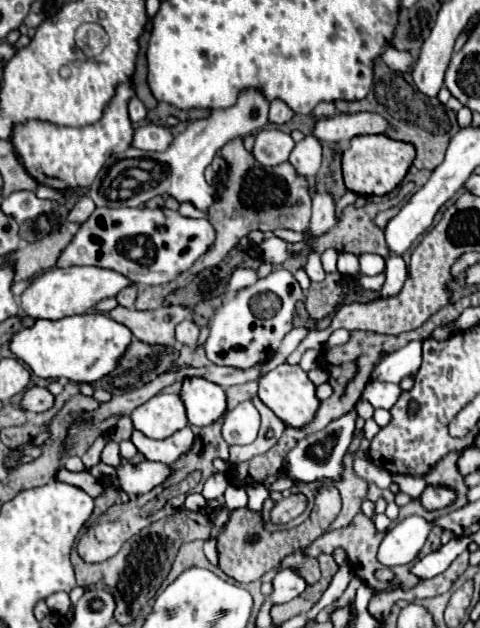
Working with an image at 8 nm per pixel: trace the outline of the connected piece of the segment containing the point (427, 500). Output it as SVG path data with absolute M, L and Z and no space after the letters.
M426 487L422 493L422 503L426 509L442 509L454 501L454 491L444 487Z

